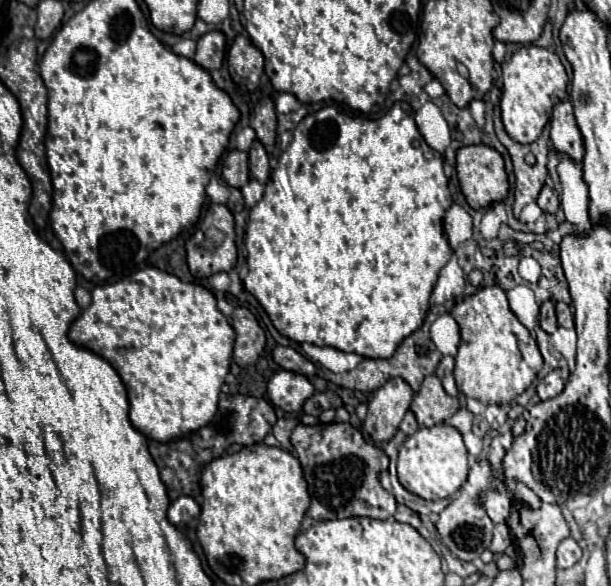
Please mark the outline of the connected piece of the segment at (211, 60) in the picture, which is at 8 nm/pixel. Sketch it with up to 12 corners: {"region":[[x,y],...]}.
{"region":[[212,30],[198,40],[194,62],[208,72],[224,60],[226,36]]}

